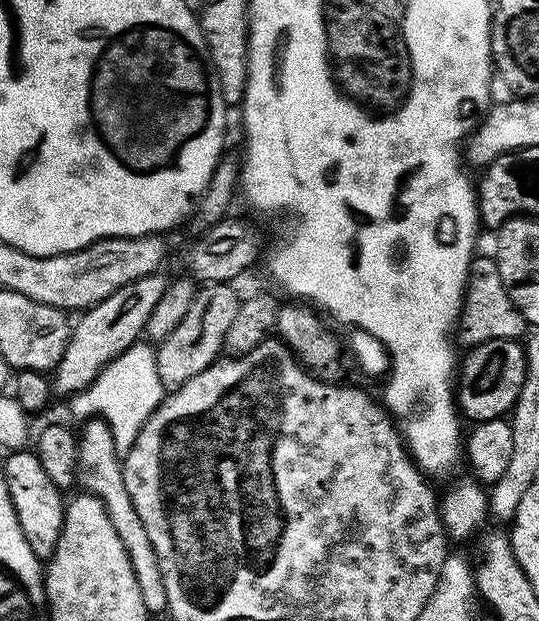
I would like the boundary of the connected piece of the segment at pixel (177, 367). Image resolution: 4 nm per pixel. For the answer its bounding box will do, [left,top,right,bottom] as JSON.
[155,284,241,391]

